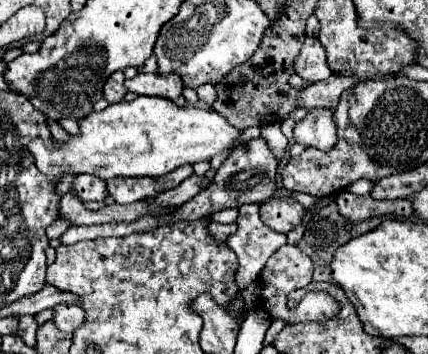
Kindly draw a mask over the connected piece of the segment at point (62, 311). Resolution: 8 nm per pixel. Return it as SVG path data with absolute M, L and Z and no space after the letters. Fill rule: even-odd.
M59 303L53 307L53 323L57 325L59 331L73 333L73 329L77 329L77 325L81 325L81 321L85 321L85 313L79 305Z

